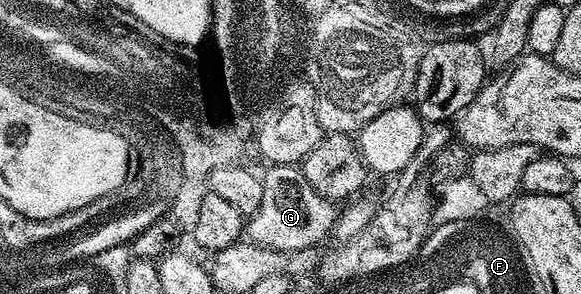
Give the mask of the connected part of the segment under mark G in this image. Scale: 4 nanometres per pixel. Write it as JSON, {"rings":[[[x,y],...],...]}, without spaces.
{"rings":[[[273,166],[264,170],[261,178],[261,205],[245,225],[250,242],[269,250],[306,251],[315,242],[330,236],[333,223],[339,220],[340,208],[313,189],[298,166]]]}

